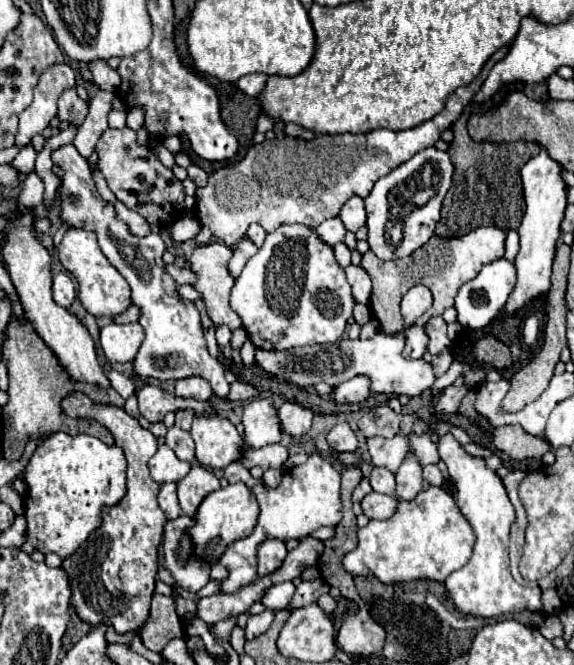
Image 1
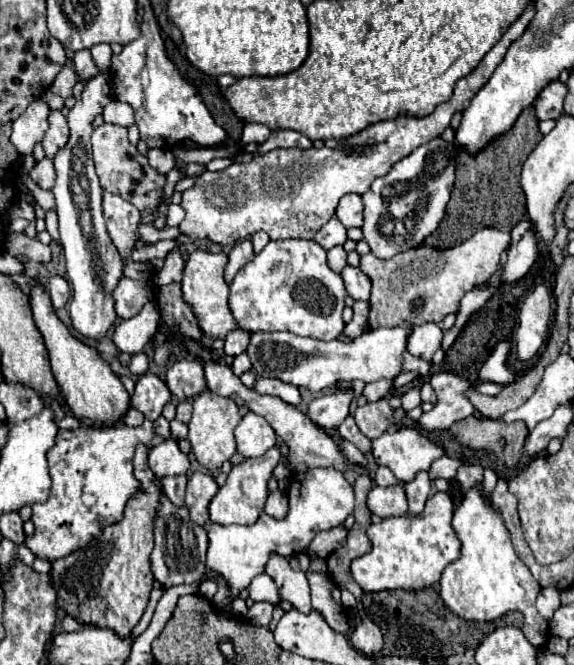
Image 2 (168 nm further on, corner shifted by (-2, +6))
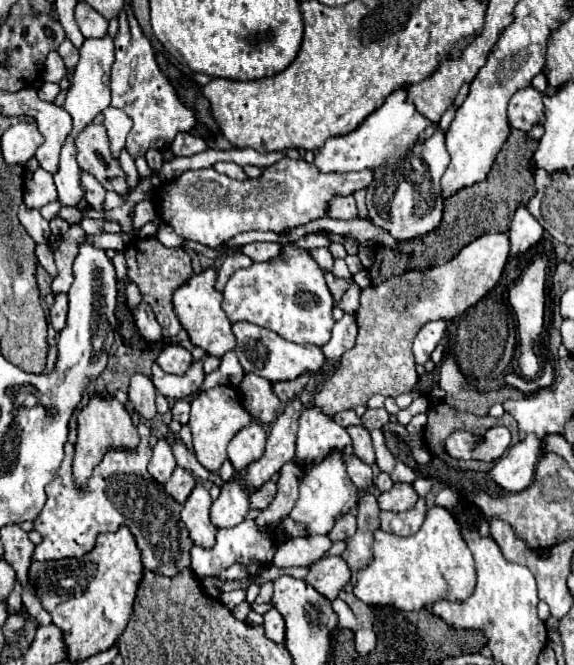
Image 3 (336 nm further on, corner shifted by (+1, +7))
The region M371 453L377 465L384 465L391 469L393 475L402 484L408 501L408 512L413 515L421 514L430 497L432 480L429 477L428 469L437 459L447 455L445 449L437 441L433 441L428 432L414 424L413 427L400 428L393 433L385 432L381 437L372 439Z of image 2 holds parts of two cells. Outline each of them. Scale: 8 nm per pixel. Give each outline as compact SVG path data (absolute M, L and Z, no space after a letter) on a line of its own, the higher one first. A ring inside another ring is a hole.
M416 424L413 427L400 428L393 433L385 432L381 437L372 439L371 453L377 465L384 465L384 467L391 469L400 483L412 480L419 471L428 472L433 462L447 455L445 449L437 441L433 441L428 432L418 428Z
M419 471L412 480L401 483L408 501L409 513L413 515L422 513L428 497L430 497L431 482L428 472Z

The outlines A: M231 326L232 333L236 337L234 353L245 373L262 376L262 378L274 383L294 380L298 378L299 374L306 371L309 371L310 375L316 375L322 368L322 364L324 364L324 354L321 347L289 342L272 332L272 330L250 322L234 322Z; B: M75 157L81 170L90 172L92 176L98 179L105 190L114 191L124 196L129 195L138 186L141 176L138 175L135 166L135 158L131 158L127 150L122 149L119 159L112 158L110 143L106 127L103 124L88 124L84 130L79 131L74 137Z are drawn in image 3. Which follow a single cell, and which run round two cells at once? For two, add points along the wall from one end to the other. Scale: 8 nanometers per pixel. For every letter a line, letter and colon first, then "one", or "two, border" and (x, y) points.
A: one
B: two, border (119, 159), (119, 165), (123, 171), (125, 184), (129, 192)

